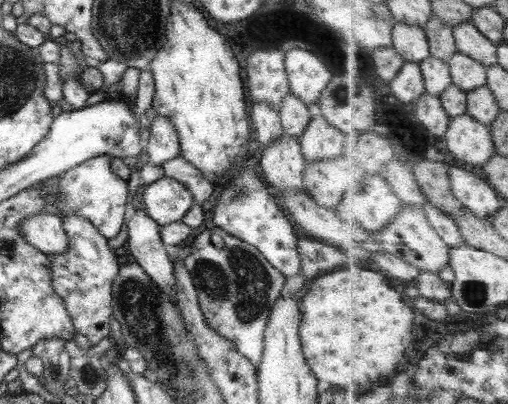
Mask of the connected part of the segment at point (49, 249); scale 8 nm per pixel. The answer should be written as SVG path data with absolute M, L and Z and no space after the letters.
M52 211L23 218L18 226L25 242L49 258L67 248L68 238L62 229L62 218Z

